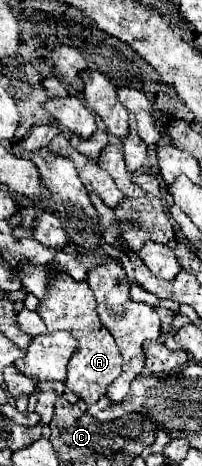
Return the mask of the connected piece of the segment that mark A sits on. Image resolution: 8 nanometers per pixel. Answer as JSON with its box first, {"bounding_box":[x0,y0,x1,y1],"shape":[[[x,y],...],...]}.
{"bounding_box":[36,273,122,405],"shape":[[[56,273],[56,277],[46,287],[46,297],[40,301],[36,313],[46,323],[48,333],[68,331],[78,339],[80,349],[74,353],[74,357],[68,363],[68,381],[66,381],[66,385],[80,399],[84,399],[88,405],[96,403],[102,395],[106,395],[108,385],[120,375],[122,357],[120,357],[118,345],[114,343],[112,333],[102,325],[102,321],[96,313],[96,301],[94,301],[92,289],[86,283],[86,279],[76,281],[68,273]]]}

